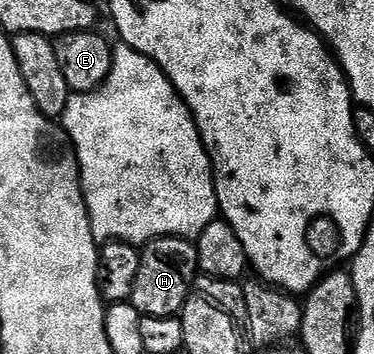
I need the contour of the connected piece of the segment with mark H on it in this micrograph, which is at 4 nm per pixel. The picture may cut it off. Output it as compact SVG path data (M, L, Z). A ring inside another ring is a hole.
M162 235L144 244L139 261L139 277L136 278L131 302L142 315L180 316L194 290L198 274L196 242L181 239L178 235Z

